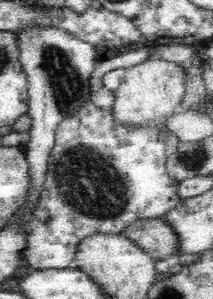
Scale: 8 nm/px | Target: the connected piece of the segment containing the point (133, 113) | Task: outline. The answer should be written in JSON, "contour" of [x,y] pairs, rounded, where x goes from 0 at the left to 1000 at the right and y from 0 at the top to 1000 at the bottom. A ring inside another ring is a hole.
{"contour":[[[756,187],[695,191],[653,214],[596,221],[568,288],[540,304],[526,365],[559,405],[681,418],[770,415],[779,395],[836,371],[869,314],[869,221],[822,201],[775,201]]]}

